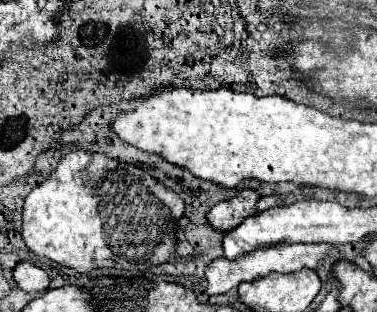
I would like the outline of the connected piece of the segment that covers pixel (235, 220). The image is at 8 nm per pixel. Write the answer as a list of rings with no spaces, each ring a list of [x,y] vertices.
[[[242,190],[238,196],[218,202],[206,214],[208,224],[218,232],[230,232],[238,224],[242,224],[248,216],[256,216],[256,202],[260,194],[256,190]]]

